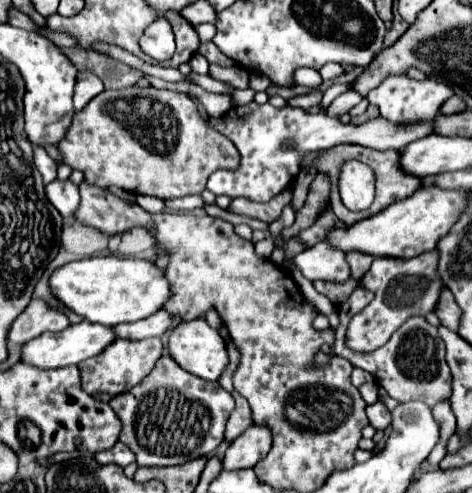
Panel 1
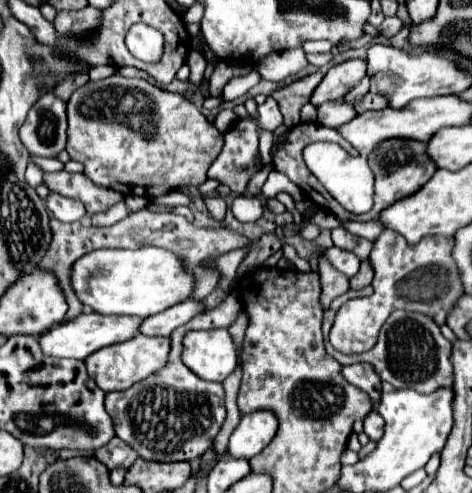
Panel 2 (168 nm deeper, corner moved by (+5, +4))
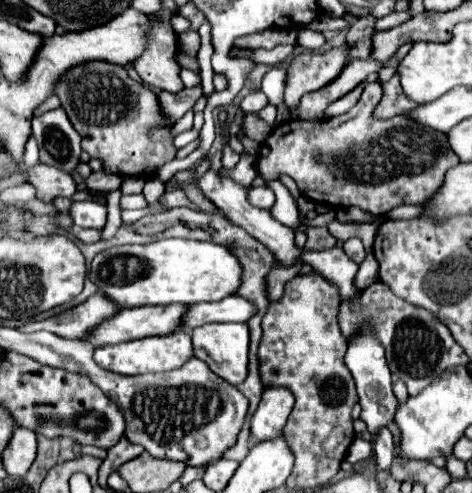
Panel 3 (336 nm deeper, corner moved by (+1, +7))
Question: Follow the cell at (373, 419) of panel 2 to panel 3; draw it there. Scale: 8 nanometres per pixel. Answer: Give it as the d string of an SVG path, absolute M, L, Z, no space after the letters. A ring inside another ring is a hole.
M387 427L377 431L375 439L373 439L373 453L377 457L379 469L389 469L389 465L393 461L393 451L395 451L395 443L393 443L391 431Z

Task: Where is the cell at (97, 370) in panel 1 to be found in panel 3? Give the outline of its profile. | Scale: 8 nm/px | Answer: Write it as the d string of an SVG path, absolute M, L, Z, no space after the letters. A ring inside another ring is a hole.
M177 331L169 335L157 335L157 337L143 337L129 343L119 345L107 345L95 349L93 359L97 365L101 365L107 371L119 373L119 375L143 375L143 373L157 373L157 371L171 371L181 367L189 357L193 355L191 347L191 335L187 331Z

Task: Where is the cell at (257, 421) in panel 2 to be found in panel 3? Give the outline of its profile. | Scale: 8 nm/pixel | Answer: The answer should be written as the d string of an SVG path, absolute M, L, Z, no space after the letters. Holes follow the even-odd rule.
M269 387L263 391L259 407L251 417L251 435L257 441L277 439L293 409L293 395L287 389Z

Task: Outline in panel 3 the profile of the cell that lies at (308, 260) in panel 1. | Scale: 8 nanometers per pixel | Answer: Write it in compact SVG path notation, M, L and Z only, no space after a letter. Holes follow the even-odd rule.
M359 239L345 241L345 243L343 243L343 249L345 249L345 253L347 253L349 259L357 261L357 265L363 263L363 259L365 259L365 249L363 249L363 243L361 243Z

